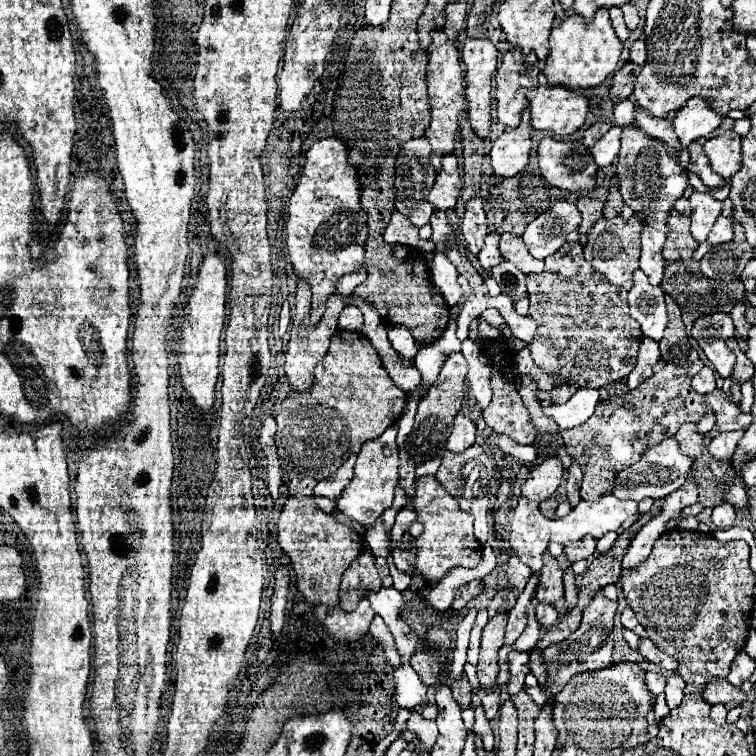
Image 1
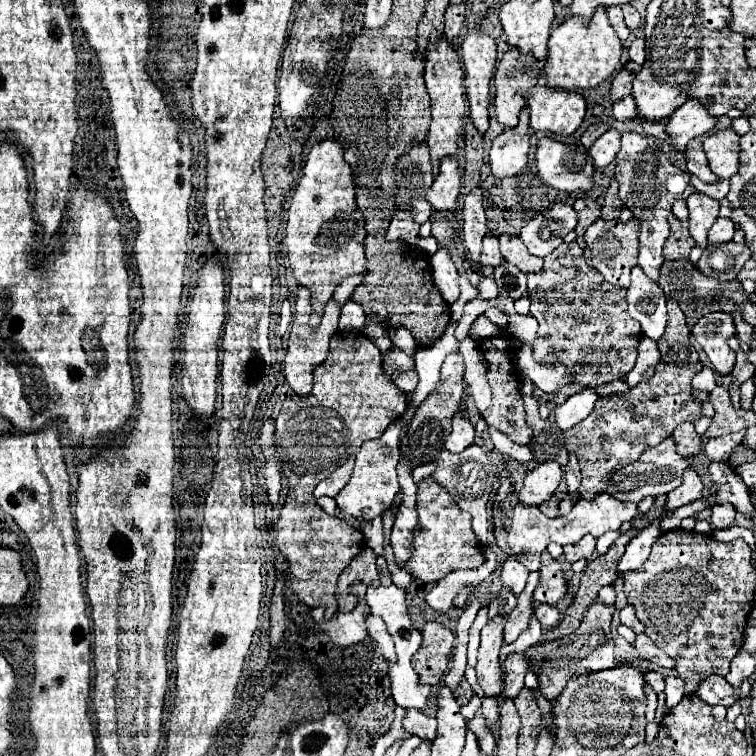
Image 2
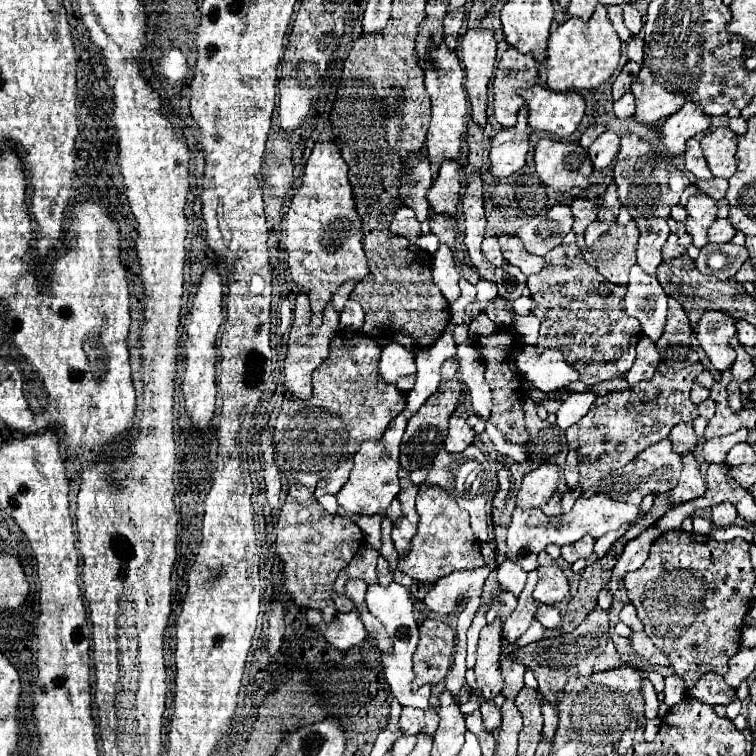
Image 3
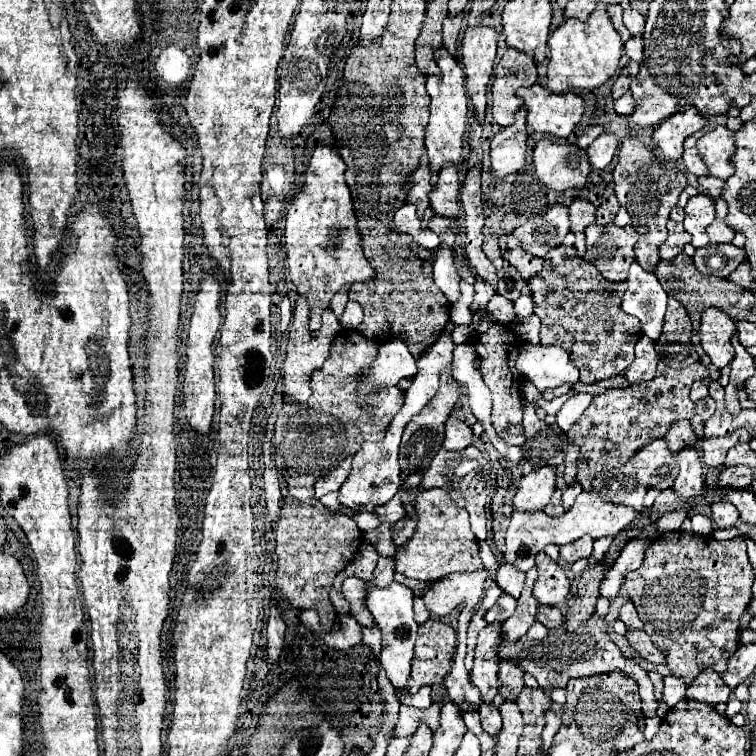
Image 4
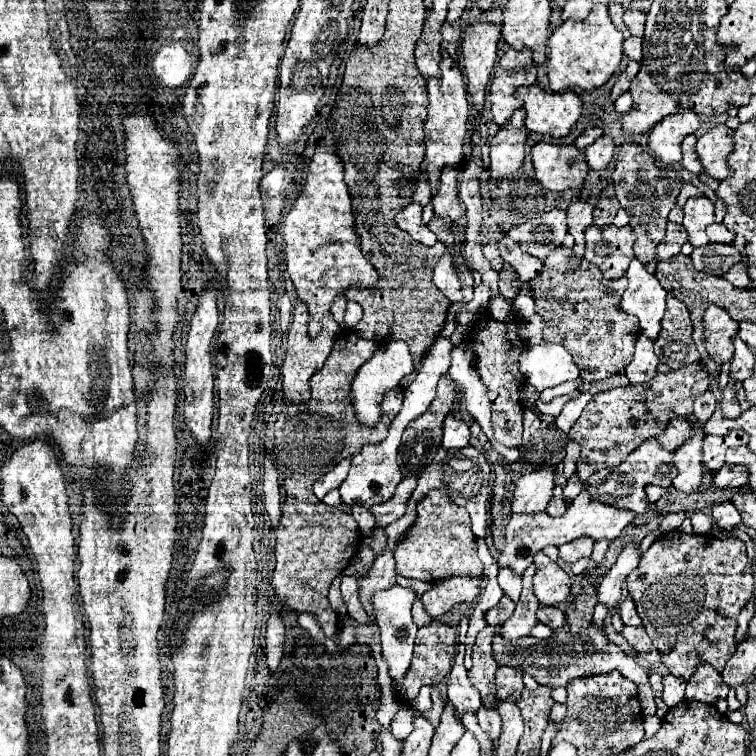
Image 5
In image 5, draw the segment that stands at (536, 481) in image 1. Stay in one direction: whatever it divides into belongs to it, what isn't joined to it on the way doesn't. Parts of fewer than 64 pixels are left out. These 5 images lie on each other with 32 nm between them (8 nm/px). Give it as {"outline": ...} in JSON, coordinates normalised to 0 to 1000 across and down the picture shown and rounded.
{"outline":[[[709,622],[693,627],[683,638],[677,677],[680,680],[709,680],[720,677],[733,648],[733,627],[730,622]]]}

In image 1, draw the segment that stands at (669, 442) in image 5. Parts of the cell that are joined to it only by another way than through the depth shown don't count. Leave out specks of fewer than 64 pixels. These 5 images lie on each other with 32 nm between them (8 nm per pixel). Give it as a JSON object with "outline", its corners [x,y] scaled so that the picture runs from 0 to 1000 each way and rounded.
{"outline":[[[902,561],[892,574],[894,585],[899,587],[899,598],[913,606],[926,606],[931,595],[931,577],[921,571],[918,561]]]}

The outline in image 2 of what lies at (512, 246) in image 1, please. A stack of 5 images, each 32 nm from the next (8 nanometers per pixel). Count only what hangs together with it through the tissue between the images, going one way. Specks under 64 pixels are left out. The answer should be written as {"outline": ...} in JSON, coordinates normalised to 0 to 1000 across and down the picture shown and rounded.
{"outline":[[[664,310],[664,312],[661,312],[661,333],[664,333],[664,339],[667,339],[669,347],[685,352],[693,362],[714,360],[714,357],[717,357],[720,344],[704,339],[704,336],[693,328],[693,323],[690,323],[690,317],[688,317],[685,312]]]}

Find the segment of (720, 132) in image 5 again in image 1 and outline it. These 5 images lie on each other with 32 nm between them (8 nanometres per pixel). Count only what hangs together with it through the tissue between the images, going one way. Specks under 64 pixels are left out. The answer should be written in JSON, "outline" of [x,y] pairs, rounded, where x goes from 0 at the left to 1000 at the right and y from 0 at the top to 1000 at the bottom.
{"outline":[[[960,172],[931,188],[931,201],[939,220],[958,238],[968,235],[979,222],[979,180],[971,172]]]}

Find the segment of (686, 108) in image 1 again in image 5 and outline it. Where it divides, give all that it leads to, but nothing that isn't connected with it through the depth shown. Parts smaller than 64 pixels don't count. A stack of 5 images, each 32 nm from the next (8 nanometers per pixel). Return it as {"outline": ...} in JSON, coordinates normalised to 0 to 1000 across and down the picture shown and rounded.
{"outline":[[[918,148],[889,151],[865,164],[857,180],[854,198],[873,212],[873,220],[889,220],[899,212],[899,190],[905,180],[918,177],[926,169],[926,153]]]}

